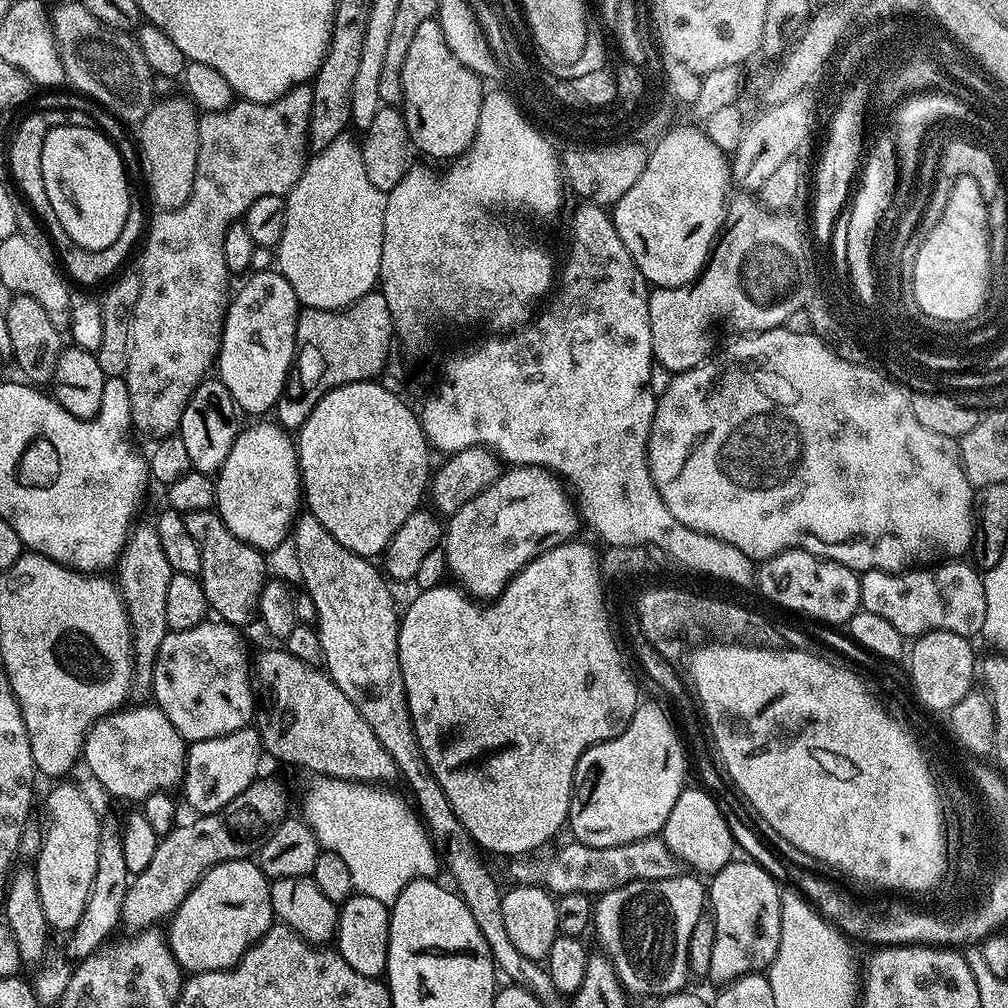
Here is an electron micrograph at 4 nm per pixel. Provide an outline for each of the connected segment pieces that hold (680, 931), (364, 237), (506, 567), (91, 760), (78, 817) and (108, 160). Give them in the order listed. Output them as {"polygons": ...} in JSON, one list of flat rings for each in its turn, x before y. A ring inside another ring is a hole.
{"polygons":[[[679,874,665,880,630,882,621,888,603,893,594,904,594,932,608,959,616,968,620,983,634,997,659,998,681,991,690,980,688,970,688,947,694,922,706,912,706,888,692,874]],[[347,131,343,132,329,146,323,148,322,151,315,153,309,157,309,161,305,164,303,174,298,182,292,187,291,191,285,197,286,208,286,225,283,226,282,238,276,247,276,266,282,275,290,282,294,289,294,294,300,300,303,307,314,309,345,309,351,307,351,304,358,298,373,291,380,277,381,258,382,258,382,234,385,232,385,208,388,201,387,193,380,191,374,184,370,183,370,179,366,175,366,169,362,162,361,145,359,141,351,137,352,134]],[[539,466,509,467,501,471,499,478,486,486,486,490,470,498,466,506,447,517,446,527,442,532,442,547,451,579,456,579,457,581,453,581,469,597,480,602,491,602,502,595,505,586,528,565,529,560,543,552,549,552,559,544,569,543,580,524,582,528,582,516,561,477]],[[127,708,101,716,93,724,84,737,82,760,110,795,142,802,151,792,168,792,183,781,188,744,161,708]],[[60,782,48,796,48,820,44,828,44,840,40,843,40,851,35,853,34,867,38,882,38,898,42,898,42,914,46,914,49,929,56,928,63,934,71,933,78,926,78,918,82,918,82,910,86,910,86,902,90,894,90,886,94,882,94,870,98,870,98,846,100,845,100,829,102,821,92,804,72,784]],[[57,124,42,142,42,182,46,182,46,198,62,222,62,230,78,246,97,252,126,226,126,218,134,196,128,193,128,176,120,152,96,128]]]}

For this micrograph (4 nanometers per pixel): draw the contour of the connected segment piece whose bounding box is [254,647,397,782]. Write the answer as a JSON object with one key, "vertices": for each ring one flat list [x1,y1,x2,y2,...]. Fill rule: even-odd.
{"vertices":[[283,647,272,648,269,652,264,652,254,660,254,676,258,681,258,688,264,691,262,696,262,712,264,708,264,725,259,725,258,731,262,741,262,748,276,760,281,760,284,764,297,764,300,768,313,768,325,777,336,780,359,780,361,782,388,782,391,776,397,775,394,758,374,738,374,730,358,714,354,702,338,690,338,686,330,677,327,671,319,667,302,662,294,658]]}

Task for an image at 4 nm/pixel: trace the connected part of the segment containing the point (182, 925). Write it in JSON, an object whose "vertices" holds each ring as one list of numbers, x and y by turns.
{"vertices":[[255,859,227,860,214,866,190,890,190,894,176,907,170,917,172,929,167,929,166,939,176,961,185,973,222,972,233,968,252,945,268,932,274,923,272,914,272,885]]}

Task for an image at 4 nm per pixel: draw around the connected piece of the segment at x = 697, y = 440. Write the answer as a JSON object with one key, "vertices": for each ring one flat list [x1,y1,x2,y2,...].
{"vertices":[[783,326,765,332,740,334,724,349,696,368,677,372,664,393,658,396,652,429,648,434,648,473,666,502,666,510,695,532,738,546,753,562,763,562,780,552,799,550,833,560,857,574,906,572,917,566,932,566,945,558,960,558,972,546,972,493,960,461,960,446,953,437,934,434,914,418,909,393,883,371,839,357,835,350,812,332,794,334]]}

